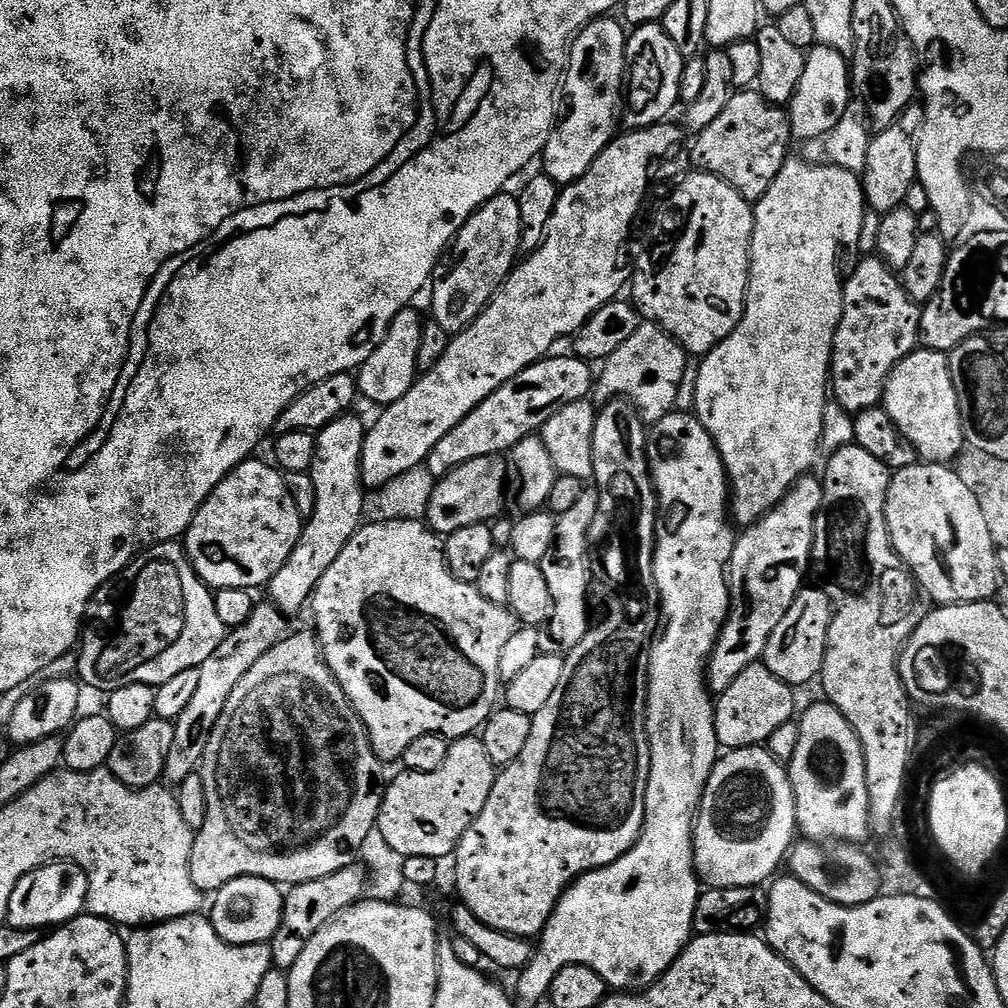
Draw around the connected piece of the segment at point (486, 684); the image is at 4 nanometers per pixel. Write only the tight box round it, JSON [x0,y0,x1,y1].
[310,520,514,762]

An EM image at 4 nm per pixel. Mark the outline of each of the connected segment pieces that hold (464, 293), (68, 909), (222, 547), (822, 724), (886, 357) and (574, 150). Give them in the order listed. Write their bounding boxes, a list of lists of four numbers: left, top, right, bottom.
[[430,193,521,336],[6,862,88,930],[186,459,302,590],[787,703,870,844],[830,254,921,414],[542,19,628,186]]

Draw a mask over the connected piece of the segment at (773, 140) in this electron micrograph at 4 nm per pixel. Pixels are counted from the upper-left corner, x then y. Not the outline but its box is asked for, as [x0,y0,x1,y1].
[691,90,790,202]

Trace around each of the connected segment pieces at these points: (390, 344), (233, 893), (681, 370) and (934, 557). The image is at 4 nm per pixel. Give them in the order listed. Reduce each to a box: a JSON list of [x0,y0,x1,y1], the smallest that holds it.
[[358,307,425,406],[210,878,284,944],[591,322,689,425],[884,462,1002,605]]

